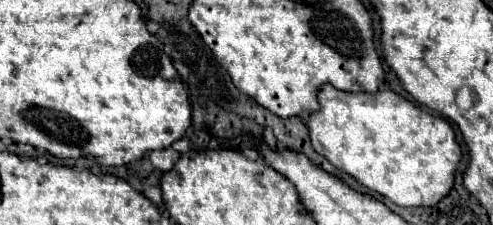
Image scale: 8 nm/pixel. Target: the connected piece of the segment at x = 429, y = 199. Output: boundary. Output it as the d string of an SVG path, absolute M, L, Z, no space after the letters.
M322 85L318 89L318 103L320 109L308 115L308 133L312 147L324 155L336 169L350 173L358 183L368 187L382 197L388 197L396 205L402 207L432 207L436 205L454 183L454 171L460 161L460 145L456 143L456 135L452 125L438 117L430 115L428 111L416 107L402 95L386 89L376 93L352 93L340 91L332 85Z

